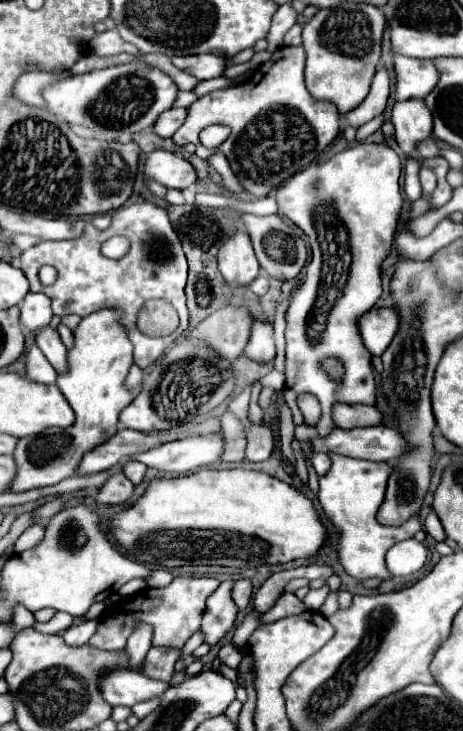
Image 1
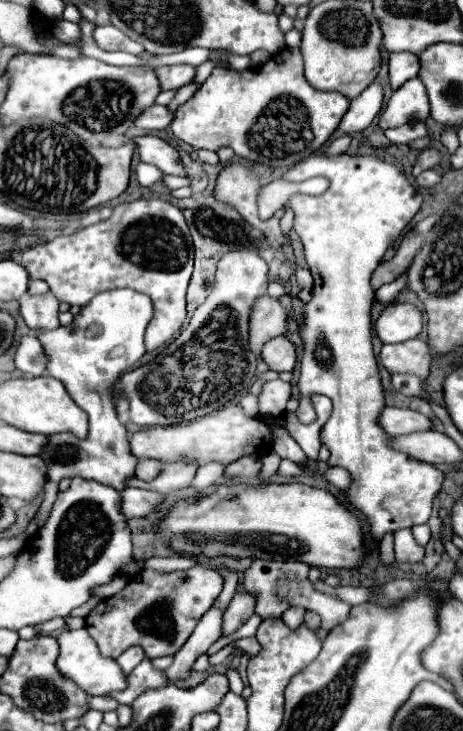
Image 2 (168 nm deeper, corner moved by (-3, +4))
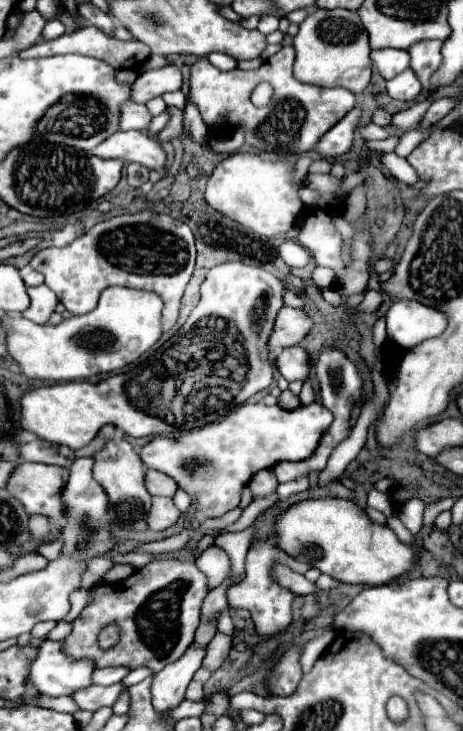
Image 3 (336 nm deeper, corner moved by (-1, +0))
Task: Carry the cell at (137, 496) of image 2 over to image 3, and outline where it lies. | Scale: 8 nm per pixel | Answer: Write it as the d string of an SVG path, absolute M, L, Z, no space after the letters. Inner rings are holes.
M153 496L153 504L151 504L151 510L149 510L149 528L151 530L165 530L165 528L169 528L171 524L177 522L181 512L171 502L173 502L171 498ZM171 506L173 506L173 522L171 522Z

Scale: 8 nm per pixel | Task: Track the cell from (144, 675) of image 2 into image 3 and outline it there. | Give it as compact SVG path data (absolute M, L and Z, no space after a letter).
M111 684L111 686L93 686L73 694L73 700L81 706L81 710L99 710L101 706L113 706L117 698L125 692L125 684Z

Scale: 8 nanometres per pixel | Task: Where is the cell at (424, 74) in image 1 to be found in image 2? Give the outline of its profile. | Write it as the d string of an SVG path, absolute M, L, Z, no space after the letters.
M391 52L389 54L389 82L391 88L399 88L403 82L415 78L419 72L419 56L411 52Z

